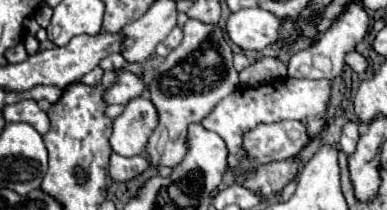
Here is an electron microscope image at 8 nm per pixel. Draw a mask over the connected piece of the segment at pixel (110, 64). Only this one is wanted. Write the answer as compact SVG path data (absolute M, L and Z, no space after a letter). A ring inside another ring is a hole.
M109 54L107 58L103 58L103 60L101 60L101 64L99 64L99 66L101 66L103 70L131 70L131 72L139 74L139 76L144 79L141 66L139 66L139 64L127 64L127 62L125 62L125 58L123 58L121 54Z

